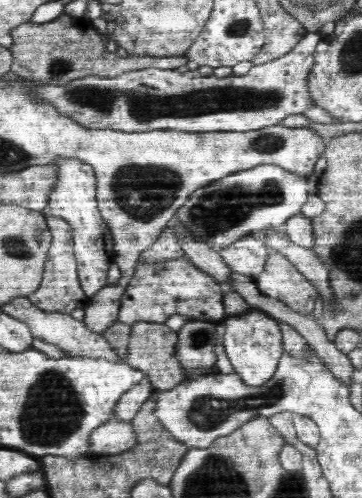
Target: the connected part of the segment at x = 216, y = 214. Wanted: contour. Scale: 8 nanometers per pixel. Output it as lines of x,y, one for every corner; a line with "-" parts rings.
259,165
218,181
196,189
183,207
179,208
177,217
181,227
180,235
186,231
194,239
220,251
247,233
283,225
287,219
299,215
309,196
317,194
319,177
314,174
303,178
279,166

